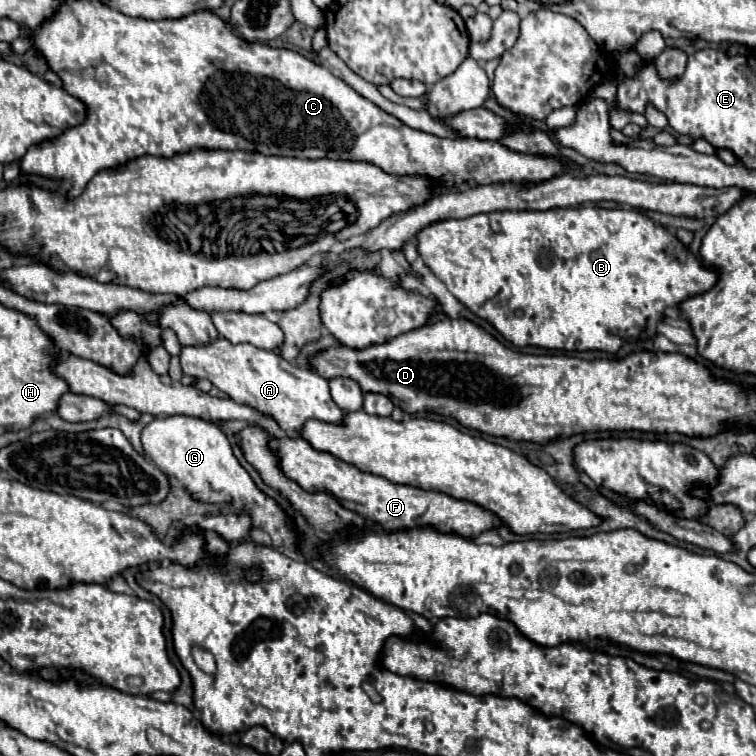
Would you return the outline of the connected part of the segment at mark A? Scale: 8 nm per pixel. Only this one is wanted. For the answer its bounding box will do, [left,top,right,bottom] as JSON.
[180,337,344,433]

